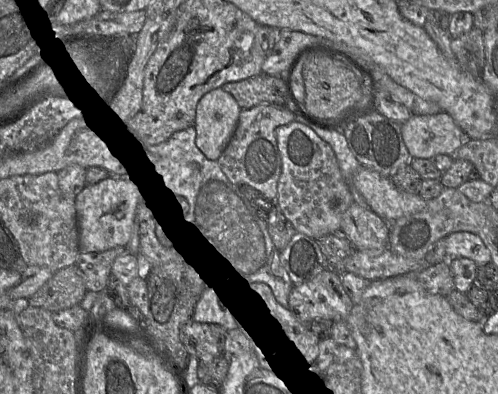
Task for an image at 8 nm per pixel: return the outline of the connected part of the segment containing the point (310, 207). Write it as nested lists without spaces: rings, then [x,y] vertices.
[[[299,120],[275,130],[282,160],[276,204],[297,232],[316,240],[341,230],[344,212],[354,202],[332,147],[310,125]]]

